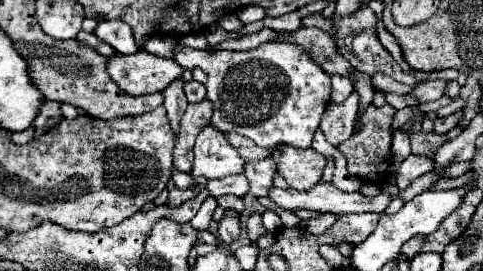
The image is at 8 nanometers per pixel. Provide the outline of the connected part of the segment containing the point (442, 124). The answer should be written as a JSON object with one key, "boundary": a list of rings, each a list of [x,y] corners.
{"boundary":[[[458,110],[458,112],[450,114],[450,116],[436,118],[436,120],[434,120],[434,130],[436,130],[438,134],[446,134],[446,132],[450,132],[450,130],[452,130],[460,120],[462,120],[462,116],[464,116],[464,112]]]}

